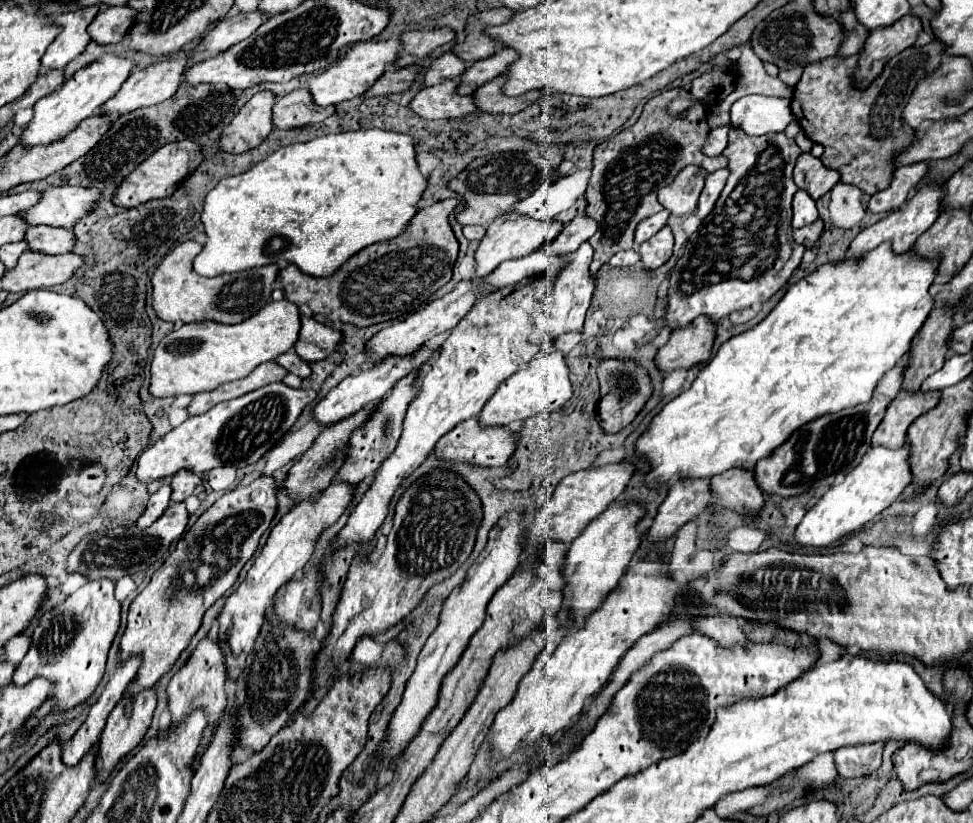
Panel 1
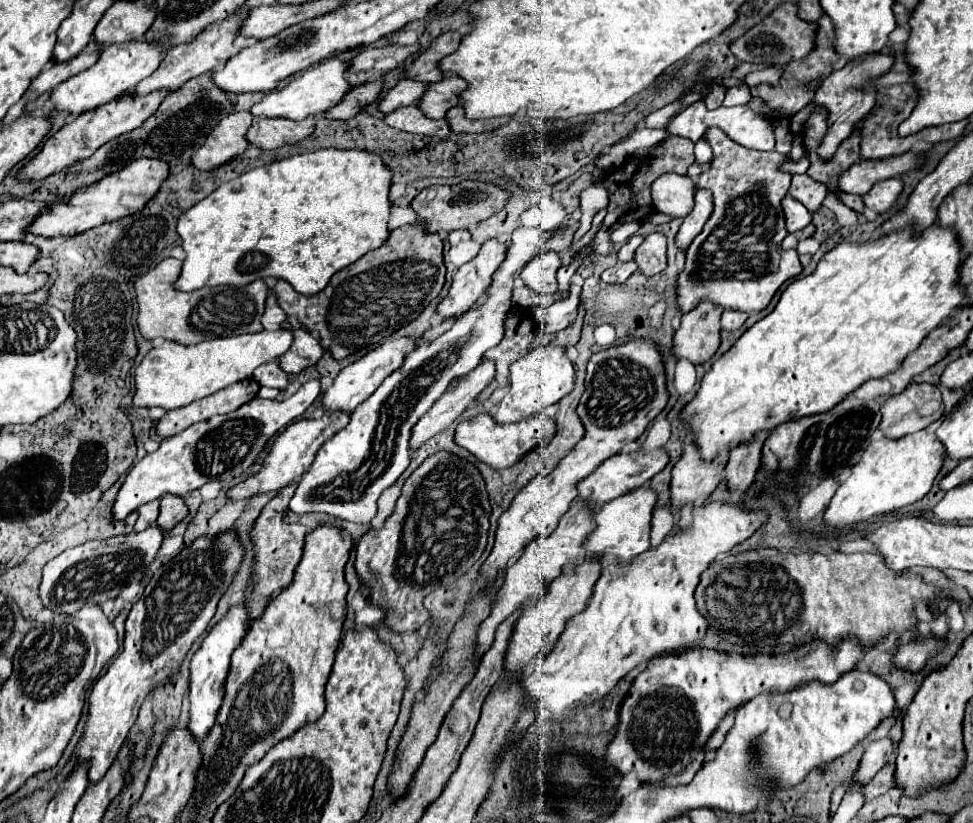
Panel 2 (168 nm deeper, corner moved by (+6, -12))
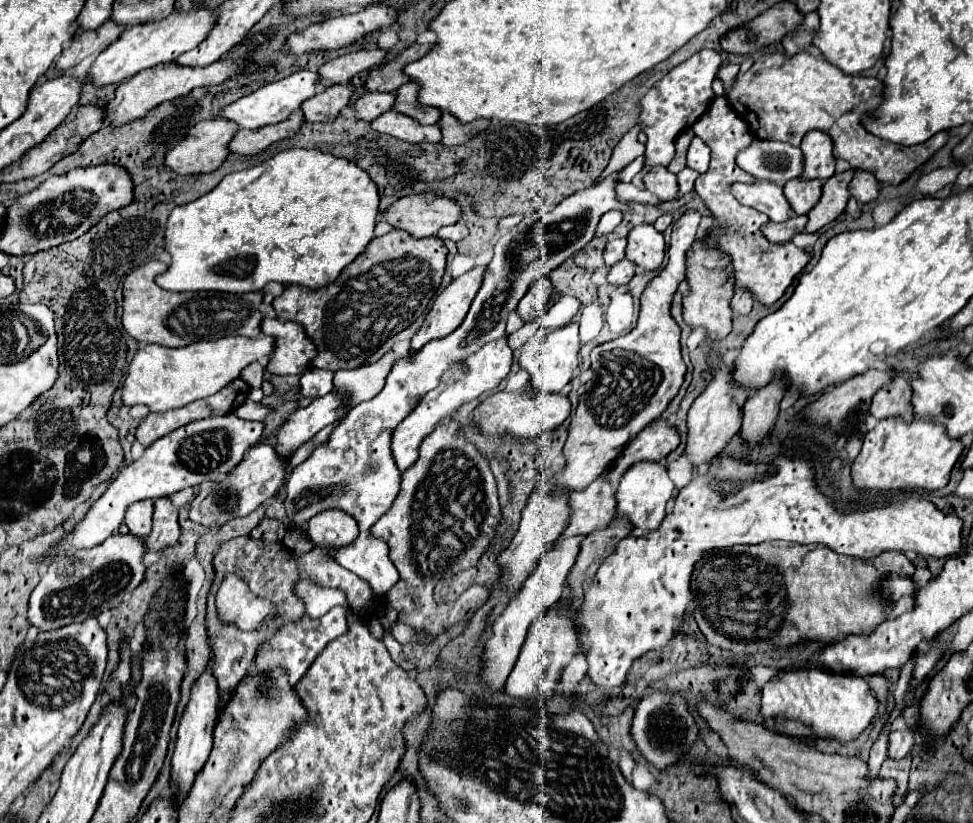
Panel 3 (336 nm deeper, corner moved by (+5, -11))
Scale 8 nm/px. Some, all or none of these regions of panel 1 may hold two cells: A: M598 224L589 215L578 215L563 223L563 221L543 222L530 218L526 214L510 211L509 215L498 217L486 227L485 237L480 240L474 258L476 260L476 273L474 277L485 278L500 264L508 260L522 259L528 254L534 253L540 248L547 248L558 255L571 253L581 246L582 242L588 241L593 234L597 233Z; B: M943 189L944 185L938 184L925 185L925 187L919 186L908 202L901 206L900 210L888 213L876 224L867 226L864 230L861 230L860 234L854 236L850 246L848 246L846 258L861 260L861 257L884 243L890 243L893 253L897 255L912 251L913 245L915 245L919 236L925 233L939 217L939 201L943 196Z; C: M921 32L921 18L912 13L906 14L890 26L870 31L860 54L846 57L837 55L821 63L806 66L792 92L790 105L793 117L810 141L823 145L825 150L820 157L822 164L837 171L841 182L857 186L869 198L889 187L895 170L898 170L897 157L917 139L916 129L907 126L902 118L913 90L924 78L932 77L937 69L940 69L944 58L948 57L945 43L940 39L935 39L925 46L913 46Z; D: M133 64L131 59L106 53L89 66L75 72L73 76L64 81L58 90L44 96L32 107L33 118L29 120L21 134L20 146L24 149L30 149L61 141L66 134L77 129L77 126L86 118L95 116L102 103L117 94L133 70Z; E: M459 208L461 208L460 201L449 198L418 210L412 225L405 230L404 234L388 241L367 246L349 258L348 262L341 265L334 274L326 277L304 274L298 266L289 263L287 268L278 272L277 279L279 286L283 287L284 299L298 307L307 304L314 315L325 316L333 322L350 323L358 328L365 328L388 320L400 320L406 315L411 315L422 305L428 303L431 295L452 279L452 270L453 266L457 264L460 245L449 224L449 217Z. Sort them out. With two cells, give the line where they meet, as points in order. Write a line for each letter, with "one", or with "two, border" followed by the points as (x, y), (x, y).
A: two, border (565, 223), (560, 232), (548, 241), (544, 247)
B: one
C: two, border (912, 46), (895, 54), (863, 87), (854, 82), (860, 54)
D: one
E: one

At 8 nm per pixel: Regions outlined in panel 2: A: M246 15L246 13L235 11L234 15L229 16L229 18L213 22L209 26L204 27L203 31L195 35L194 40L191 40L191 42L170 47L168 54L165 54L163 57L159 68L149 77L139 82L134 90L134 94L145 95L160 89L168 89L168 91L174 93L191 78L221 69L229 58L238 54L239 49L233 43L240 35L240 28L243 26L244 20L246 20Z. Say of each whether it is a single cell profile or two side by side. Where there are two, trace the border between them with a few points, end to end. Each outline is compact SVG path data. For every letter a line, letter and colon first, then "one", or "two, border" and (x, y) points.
A: one

